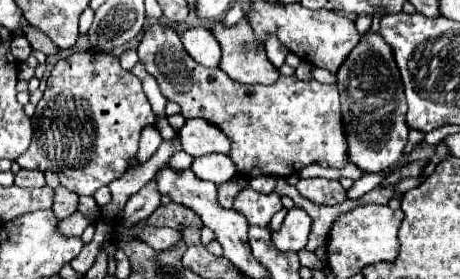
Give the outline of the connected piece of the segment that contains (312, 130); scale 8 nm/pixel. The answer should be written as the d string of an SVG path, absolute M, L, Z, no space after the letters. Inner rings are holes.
M155 23L155 25L151 25L151 27L147 27L147 29L143 31L143 37L141 37L141 43L139 43L137 51L139 51L139 61L141 61L141 63L145 65L145 69L157 79L157 83L159 83L159 87L161 87L161 93L163 93L169 101L175 101L177 105L181 105L181 113L183 113L187 119L191 119L191 117L201 117L201 119L205 119L205 121L217 125L217 127L231 139L231 145L233 145L233 149L231 149L231 159L233 159L233 163L237 165L239 175L243 175L243 177L247 177L247 179L253 179L253 177L259 177L259 175L289 177L289 175L299 173L303 167L307 167L307 165L311 165L311 163L319 163L319 161L327 161L327 163L329 163L331 167L335 167L335 169L341 169L341 167L345 167L345 165L349 163L347 135L345 135L345 127L343 127L341 101L339 101L337 85L323 85L323 83L319 83L319 81L315 81L315 79L311 79L311 81L299 81L295 75L291 75L291 77L279 77L273 85L241 85L241 83L237 83L237 81L229 79L219 67L207 69L207 67L195 63L195 61L187 55L185 47L183 47L183 43L181 43L181 39L179 39L179 35L177 35L171 27L165 27L165 25L159 25L159 23Z

